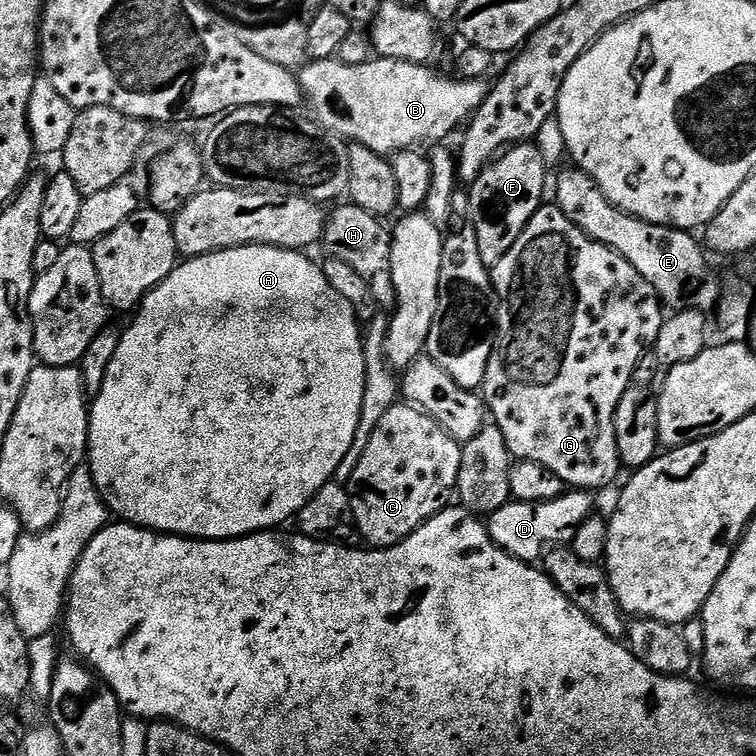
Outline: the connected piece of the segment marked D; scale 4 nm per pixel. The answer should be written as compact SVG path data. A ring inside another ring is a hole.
M568 490L563 496L554 496L550 500L512 500L487 517L488 536L504 552L519 560L539 561L549 546L571 541L577 526L593 515L592 496L588 490Z

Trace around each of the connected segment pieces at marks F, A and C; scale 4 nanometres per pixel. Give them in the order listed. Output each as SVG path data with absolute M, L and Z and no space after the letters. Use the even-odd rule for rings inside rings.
M532 142L511 145L507 150L501 152L492 163L485 165L476 180L471 181L470 187L467 189L468 210L472 217L474 234L478 234L478 254L482 254L483 264L495 266L507 254L510 246L514 246L514 242L518 238L518 234L522 234L526 222L530 222L532 215L545 203L544 187L547 184L549 187L550 172L548 176L544 156L536 150L534 145L535 143Z
M243 244L241 248L223 248L217 252L207 252L205 256L194 256L177 263L176 268L154 290L144 295L144 301L135 309L128 329L120 332L118 350L114 350L114 358L110 361L110 370L106 370L106 378L102 382L102 390L95 393L88 413L88 454L86 463L92 472L94 482L98 486L100 496L108 505L113 517L140 528L150 528L157 534L170 536L187 536L193 540L236 540L239 536L248 536L252 532L267 532L279 529L288 519L299 517L302 506L322 490L322 486L333 483L336 471L344 464L344 459L352 456L350 445L354 443L354 433L358 431L358 418L362 418L362 394L366 386L366 358L364 357L364 338L362 324L356 321L356 312L352 304L328 281L328 276L314 261L300 250L291 248L275 248L269 244Z
M397 402L393 408L386 410L386 414L382 414L382 422L374 426L370 442L366 442L366 450L355 457L356 465L348 480L346 479L352 517L359 539L372 548L389 548L418 530L434 513L441 512L446 507L444 495L448 491L451 493L456 487L462 462L460 449L461 445L456 443L456 439L434 417L427 416L413 404Z

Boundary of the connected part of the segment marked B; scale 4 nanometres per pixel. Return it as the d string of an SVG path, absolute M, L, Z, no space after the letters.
M333 58L305 63L299 69L298 79L307 107L312 107L311 115L322 127L329 128L345 141L361 144L388 158L401 148L416 148L422 140L443 141L440 139L450 135L456 127L459 129L488 97L489 85L483 79L451 80L448 76L435 76L430 69L428 64L405 60L372 58L369 64L343 64L340 58Z

